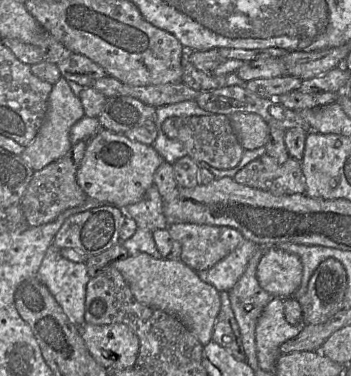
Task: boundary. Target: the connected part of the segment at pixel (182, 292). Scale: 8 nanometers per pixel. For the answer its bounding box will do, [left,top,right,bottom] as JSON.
[108,252,221,346]

